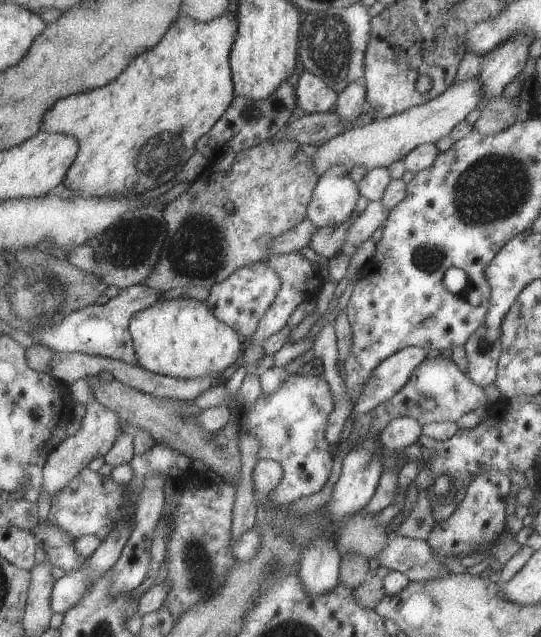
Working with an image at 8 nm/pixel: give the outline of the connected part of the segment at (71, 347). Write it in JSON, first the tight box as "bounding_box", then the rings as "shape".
{"bounding_box":[29,283,161,365],"shape":[[[147,283],[133,285],[120,291],[116,297],[109,299],[104,305],[91,305],[73,311],[59,326],[51,329],[36,329],[36,332],[29,333],[29,336],[39,338],[45,346],[51,347],[56,352],[99,355],[130,365],[139,365],[130,322],[134,314],[157,304],[161,293],[160,290],[150,287]]]}

